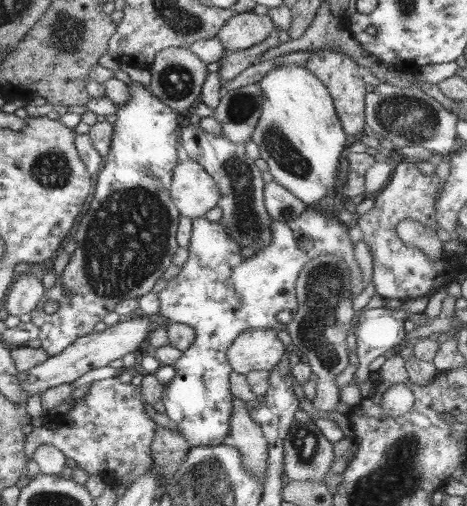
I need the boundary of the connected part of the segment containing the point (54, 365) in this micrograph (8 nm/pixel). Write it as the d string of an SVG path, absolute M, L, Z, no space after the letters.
M160 315L156 316L134 316L121 319L119 323L108 326L104 331L92 331L86 336L77 338L68 348L65 348L60 354L48 357L42 364L33 366L30 370L16 374L20 386L28 392L28 396L36 393L42 393L45 390L71 384L80 376L84 376L90 370L104 368L112 360L123 358L125 354L142 353L146 350L146 344L150 332L160 323Z

